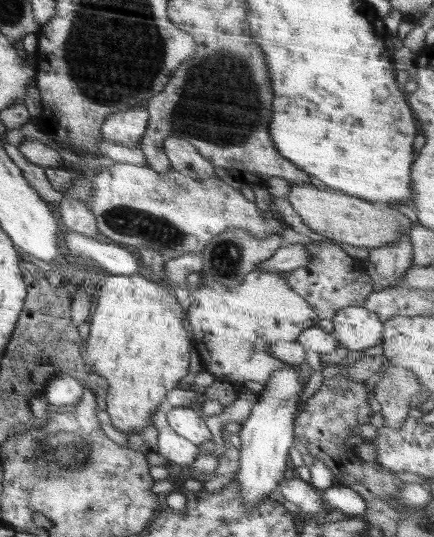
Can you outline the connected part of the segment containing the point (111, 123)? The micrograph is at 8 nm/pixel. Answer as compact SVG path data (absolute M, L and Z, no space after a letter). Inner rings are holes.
M144 104L108 116L101 126L100 134L127 148L138 148L147 125L148 110Z

